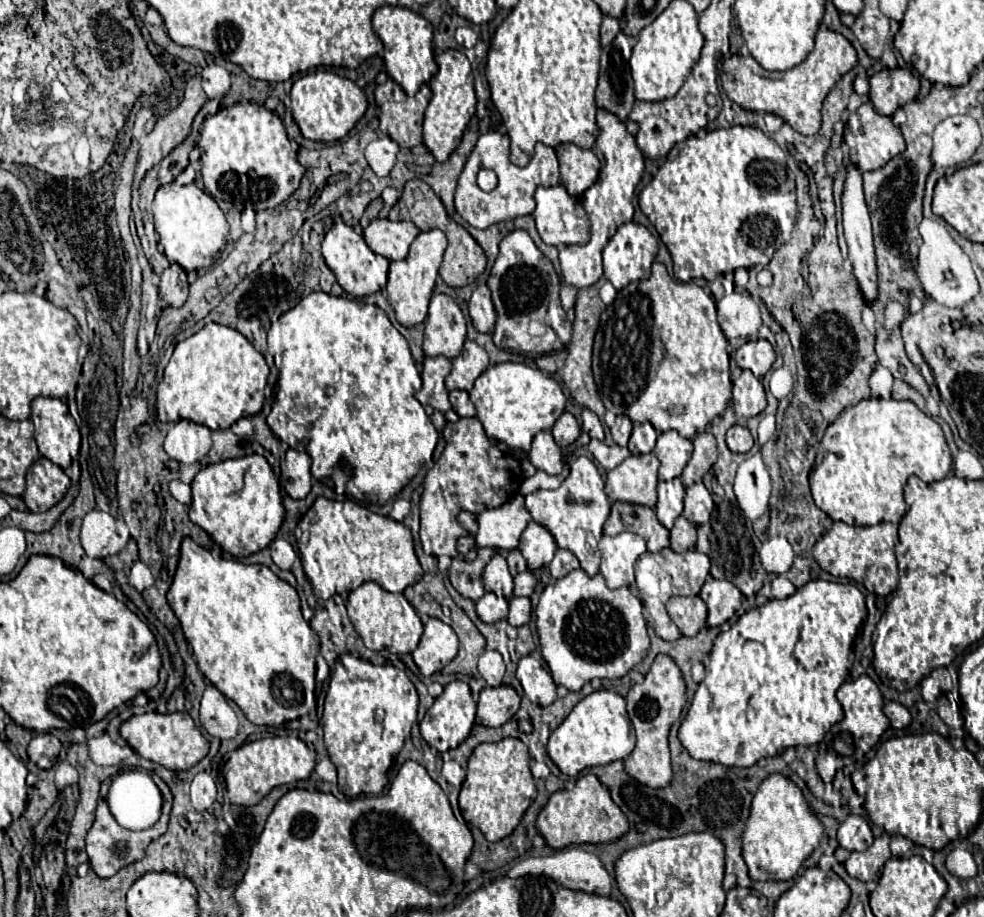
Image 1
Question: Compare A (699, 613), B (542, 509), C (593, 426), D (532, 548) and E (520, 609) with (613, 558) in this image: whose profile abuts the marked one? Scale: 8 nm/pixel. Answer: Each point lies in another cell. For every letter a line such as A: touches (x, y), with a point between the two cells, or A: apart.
A: apart
B: touches (600, 553)
C: apart
D: apart
E: apart

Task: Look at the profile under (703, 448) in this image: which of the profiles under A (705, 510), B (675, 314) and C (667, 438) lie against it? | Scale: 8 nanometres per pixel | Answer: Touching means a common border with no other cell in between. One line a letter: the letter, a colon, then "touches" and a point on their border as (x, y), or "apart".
A: touches (694, 483)
B: touches (701, 431)
C: touches (689, 458)

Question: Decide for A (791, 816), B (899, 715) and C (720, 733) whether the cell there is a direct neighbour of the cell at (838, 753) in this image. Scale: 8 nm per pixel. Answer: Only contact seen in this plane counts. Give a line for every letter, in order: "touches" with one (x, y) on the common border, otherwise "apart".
A: apart
B: touches (886, 715)
C: touches (842, 710)

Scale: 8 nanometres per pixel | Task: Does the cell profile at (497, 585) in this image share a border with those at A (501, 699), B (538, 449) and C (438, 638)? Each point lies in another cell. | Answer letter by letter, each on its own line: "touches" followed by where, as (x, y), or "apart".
A: apart
B: apart
C: apart

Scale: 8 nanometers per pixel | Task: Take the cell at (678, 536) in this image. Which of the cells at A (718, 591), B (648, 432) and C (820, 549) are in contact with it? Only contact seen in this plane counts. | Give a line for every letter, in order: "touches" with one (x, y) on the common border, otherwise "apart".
A: apart
B: apart
C: apart

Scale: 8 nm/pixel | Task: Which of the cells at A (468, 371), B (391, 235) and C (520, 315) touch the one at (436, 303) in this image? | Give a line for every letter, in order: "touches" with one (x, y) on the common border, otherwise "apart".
A: touches (461, 350)
B: apart
C: apart

